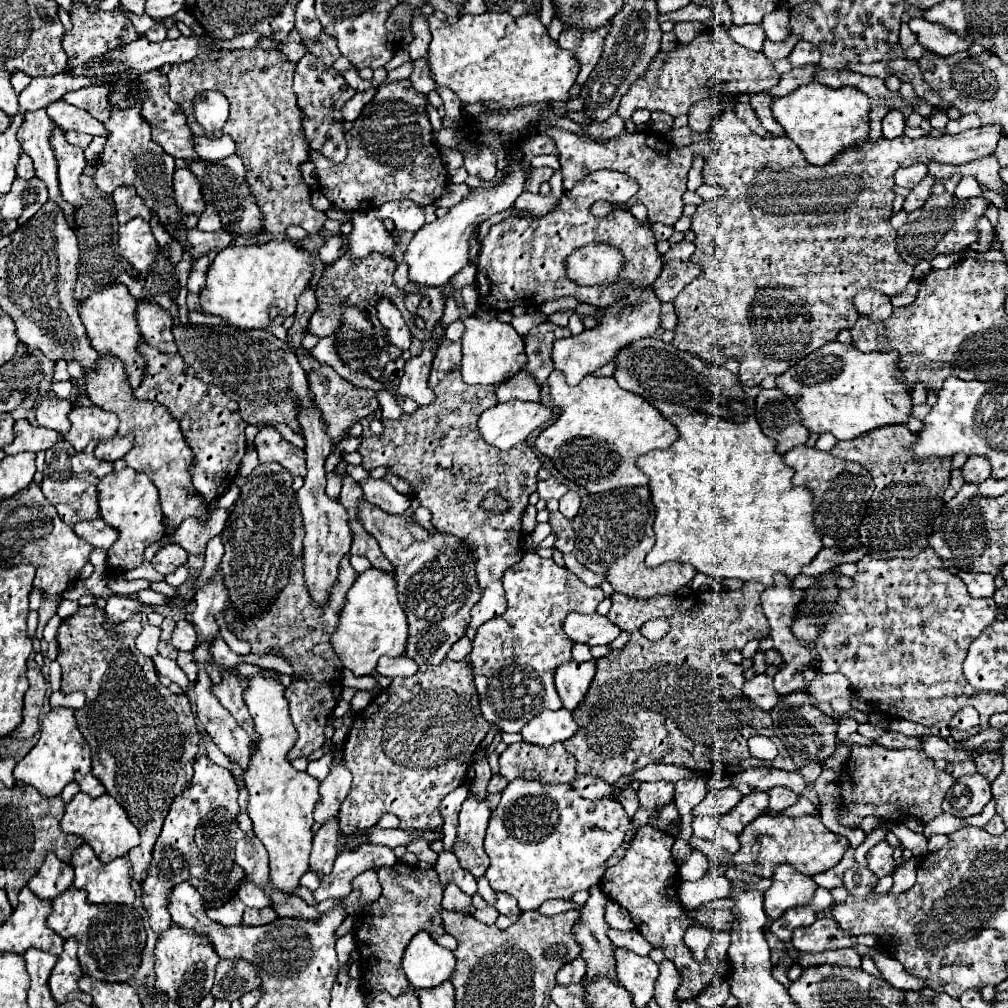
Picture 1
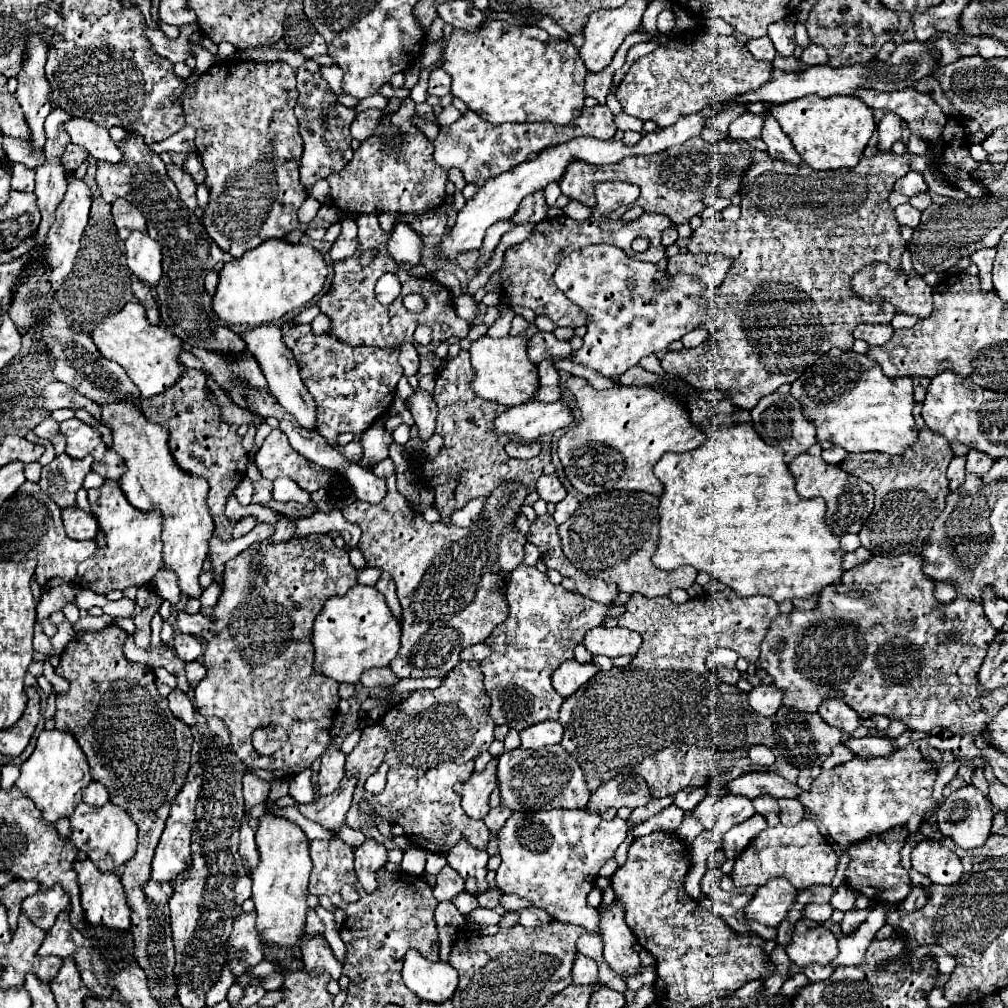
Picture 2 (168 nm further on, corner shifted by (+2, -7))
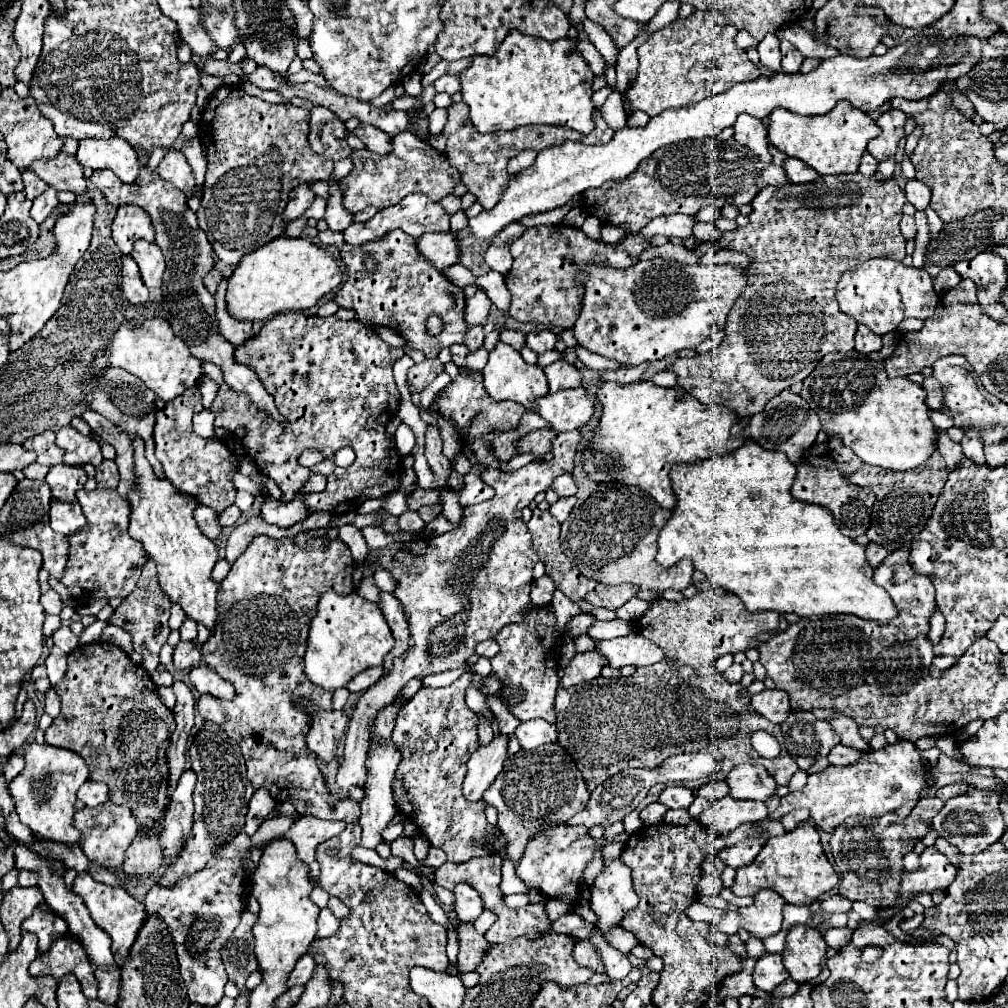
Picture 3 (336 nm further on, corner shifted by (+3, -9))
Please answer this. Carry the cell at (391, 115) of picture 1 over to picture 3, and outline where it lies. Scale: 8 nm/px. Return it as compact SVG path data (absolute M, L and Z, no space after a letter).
M410 131L398 133L392 139L394 151L390 155L376 155L372 151L354 151L352 161L354 169L350 171L348 177L344 177L340 183L344 185L344 209L350 213L358 213L368 205L374 205L376 209L386 209L396 203L400 203L408 193L424 193L432 201L442 201L444 197L452 195L456 185L460 183L460 173L454 169L442 153L438 153L434 147L428 143L420 141L416 135Z

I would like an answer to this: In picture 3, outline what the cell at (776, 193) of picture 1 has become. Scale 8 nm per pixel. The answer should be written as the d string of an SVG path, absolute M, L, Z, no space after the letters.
M862 173L822 177L806 185L788 183L782 187L764 187L752 201L754 211L750 213L750 223L724 233L720 239L724 249L738 249L754 259L746 267L750 277L748 285L730 311L726 339L708 353L692 359L676 359L674 373L678 375L678 385L706 405L726 405L740 417L752 417L762 413L774 395L796 381L804 381L824 355L852 351L856 321L838 309L834 297L836 285L844 271L854 269L862 261L874 257L902 261L906 257L906 243L898 227L904 203L906 197L896 181L878 183L874 177L868 179Z

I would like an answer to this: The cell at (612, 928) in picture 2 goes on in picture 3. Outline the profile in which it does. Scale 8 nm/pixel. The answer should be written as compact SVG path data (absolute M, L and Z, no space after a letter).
M622 859L604 861L602 873L592 885L592 911L598 915L598 929L602 933L618 927L618 921L638 905L638 895L632 889L630 867Z

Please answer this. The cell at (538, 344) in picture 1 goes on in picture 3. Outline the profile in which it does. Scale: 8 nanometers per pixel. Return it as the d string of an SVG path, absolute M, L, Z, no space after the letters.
M544 329L544 331L538 331L538 333L528 333L528 337L526 337L526 345L534 353L550 351L550 349L554 349L554 343L556 343L556 335L550 329Z

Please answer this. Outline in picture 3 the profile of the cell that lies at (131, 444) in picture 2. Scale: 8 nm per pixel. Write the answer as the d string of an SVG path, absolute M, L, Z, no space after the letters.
M136 437L134 439L134 461L136 461L136 489L130 493L130 537L140 541L156 561L158 567L158 583L162 593L172 603L178 603L188 619L202 623L208 631L214 631L214 623L218 617L216 611L216 593L218 583L212 579L212 569L216 565L218 547L202 535L198 525L194 525L194 509L196 497L174 493L174 485L168 479L158 479L144 457L144 445Z

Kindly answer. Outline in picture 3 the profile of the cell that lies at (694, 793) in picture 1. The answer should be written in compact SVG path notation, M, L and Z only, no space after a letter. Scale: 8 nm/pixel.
M670 785L666 787L660 797L658 797L658 803L666 805L668 809L682 809L682 807L690 807L690 803L694 801L696 797L696 789L686 789L686 787L680 787L680 785Z

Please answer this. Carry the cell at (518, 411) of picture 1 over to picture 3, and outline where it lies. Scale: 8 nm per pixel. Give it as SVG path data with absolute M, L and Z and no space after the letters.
M584 387L562 389L538 399L538 415L552 423L554 431L572 431L590 421L594 401L588 399Z

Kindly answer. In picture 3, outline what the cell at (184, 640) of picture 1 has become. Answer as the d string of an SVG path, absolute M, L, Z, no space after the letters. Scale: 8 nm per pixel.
M180 641L176 647L174 647L174 657L172 657L172 665L176 669L194 669L198 667L202 661L202 655L200 655L200 647L192 641Z

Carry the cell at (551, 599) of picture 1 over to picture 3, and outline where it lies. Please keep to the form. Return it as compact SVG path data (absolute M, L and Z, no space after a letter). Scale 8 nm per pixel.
M532 607L526 613L526 619L522 623L506 625L498 635L496 641L500 645L500 651L496 657L492 657L492 673L498 675L506 685L518 687L526 693L524 701L510 707L510 711L520 721L530 719L546 719L548 723L556 723L556 711L554 711L554 697L558 689L558 663L556 663L556 641L560 639L554 633L554 611L550 607Z

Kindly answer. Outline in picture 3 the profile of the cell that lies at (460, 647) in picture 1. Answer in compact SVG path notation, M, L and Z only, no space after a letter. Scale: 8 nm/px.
M486 639L476 645L476 653L482 657L494 657L498 653L498 643L494 639Z

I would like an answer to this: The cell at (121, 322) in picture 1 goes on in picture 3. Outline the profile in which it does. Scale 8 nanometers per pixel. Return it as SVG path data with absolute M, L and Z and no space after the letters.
M160 317L146 319L138 329L128 325L120 327L112 337L112 345L106 347L106 355L112 367L120 367L140 377L144 385L152 389L162 401L170 401L178 397L188 387L198 385L198 379L202 377L202 361L190 355L188 345L180 337L176 337L170 323Z

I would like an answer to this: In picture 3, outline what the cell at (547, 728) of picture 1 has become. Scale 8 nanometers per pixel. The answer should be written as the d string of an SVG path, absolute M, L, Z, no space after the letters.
M532 719L532 721L526 721L526 723L520 723L518 729L514 731L514 735L518 737L522 749L530 751L530 749L536 749L540 745L546 745L546 743L554 743L556 741L556 727L544 719Z

